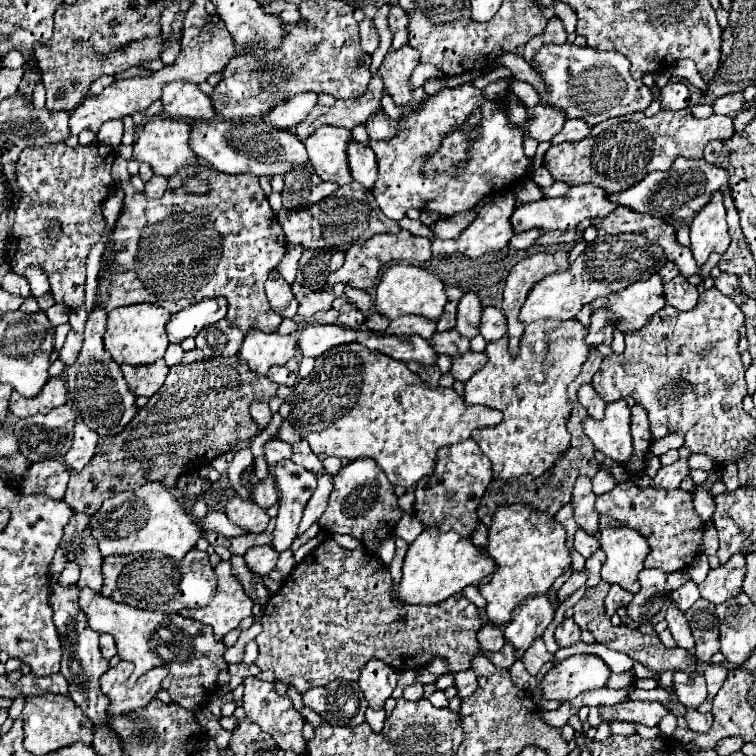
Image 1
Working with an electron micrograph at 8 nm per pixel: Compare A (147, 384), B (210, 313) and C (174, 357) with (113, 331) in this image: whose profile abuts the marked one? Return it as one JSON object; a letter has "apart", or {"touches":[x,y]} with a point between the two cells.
{"A":{"touches":[141,365]},"B":{"touches":[166,328]},"C":{"touches":[166,349]}}

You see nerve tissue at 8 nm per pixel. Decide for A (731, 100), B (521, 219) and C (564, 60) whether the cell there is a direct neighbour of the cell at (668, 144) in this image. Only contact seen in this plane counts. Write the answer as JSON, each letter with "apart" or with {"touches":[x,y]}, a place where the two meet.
{"A":{"touches":[722,114]},"B":{"touches":[594,185]},"C":{"touches":[618,116]}}

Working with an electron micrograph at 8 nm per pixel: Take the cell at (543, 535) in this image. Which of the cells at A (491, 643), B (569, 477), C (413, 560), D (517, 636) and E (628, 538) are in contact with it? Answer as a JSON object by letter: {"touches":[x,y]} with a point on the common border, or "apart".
{"A":{"touches":[496,625]},"B":{"touches":[519,503]},"C":{"touches":[493,562]},"D":{"touches":[522,601]},"E":"apart"}

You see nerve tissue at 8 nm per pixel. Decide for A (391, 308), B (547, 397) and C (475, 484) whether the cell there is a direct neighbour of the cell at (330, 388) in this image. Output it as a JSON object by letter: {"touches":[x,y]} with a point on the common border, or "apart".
{"A":"apart","B":{"touches":[485,406]},"C":{"touches":[435,457]}}

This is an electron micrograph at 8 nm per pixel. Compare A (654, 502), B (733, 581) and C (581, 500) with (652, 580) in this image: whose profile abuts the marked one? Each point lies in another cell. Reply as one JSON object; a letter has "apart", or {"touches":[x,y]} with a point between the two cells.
{"A":{"touches":[656,569]},"B":"apart","C":"apart"}

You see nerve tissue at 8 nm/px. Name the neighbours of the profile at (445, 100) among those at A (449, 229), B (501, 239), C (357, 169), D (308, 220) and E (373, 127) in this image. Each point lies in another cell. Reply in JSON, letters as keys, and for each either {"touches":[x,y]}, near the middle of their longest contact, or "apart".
{"A":{"touches":[461,212]},"B":{"touches":[502,192]},"C":{"touches":[376,165]},"D":{"touches":[380,208]},"E":{"touches":[388,138]}}

